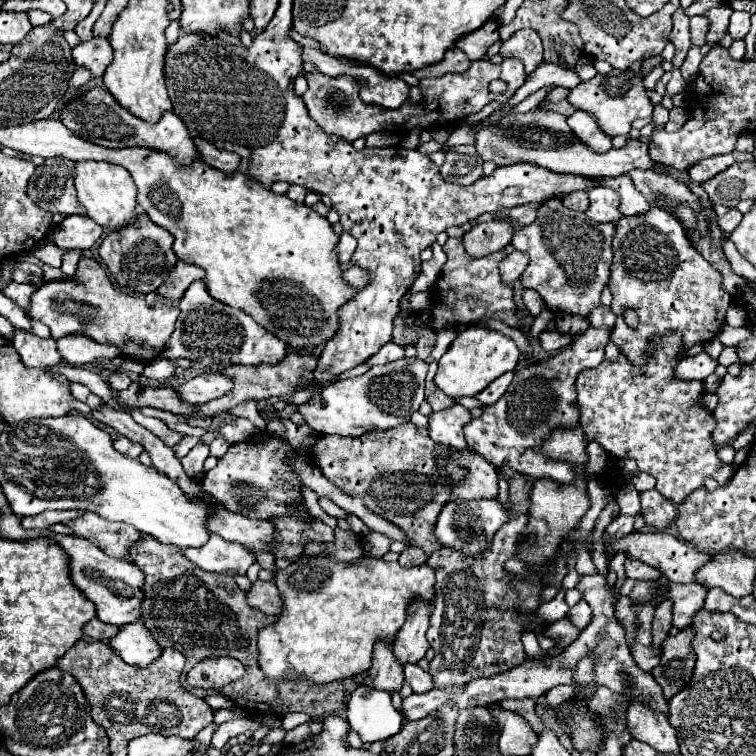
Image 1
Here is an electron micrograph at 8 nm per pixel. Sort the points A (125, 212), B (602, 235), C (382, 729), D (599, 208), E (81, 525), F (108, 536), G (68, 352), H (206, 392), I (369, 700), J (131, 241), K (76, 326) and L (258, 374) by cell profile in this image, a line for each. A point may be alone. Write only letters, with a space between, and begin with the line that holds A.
A
B
C I
D
E F
G
H
J
K
L

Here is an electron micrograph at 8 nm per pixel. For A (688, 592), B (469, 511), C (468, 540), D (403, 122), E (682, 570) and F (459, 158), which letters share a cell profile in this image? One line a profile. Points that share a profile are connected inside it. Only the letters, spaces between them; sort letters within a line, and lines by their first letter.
A
B C
D
E
F

